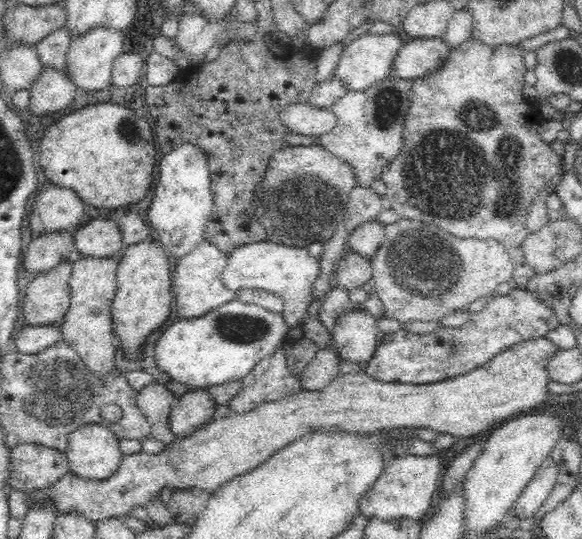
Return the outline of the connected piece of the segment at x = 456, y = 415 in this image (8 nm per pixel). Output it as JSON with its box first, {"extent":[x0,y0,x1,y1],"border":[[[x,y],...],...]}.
{"extent":[29,337,559,523],"border":[[[545,337],[519,341],[511,348],[496,354],[489,362],[479,368],[470,370],[430,385],[416,385],[396,382],[381,382],[369,376],[367,372],[361,374],[343,374],[334,378],[323,390],[301,391],[293,396],[287,396],[256,406],[251,412],[245,414],[221,413],[201,430],[180,438],[174,444],[167,446],[164,453],[150,454],[142,450],[140,453],[122,455],[117,470],[101,480],[81,478],[71,472],[65,474],[57,485],[43,491],[29,492],[35,497],[32,506],[43,504],[47,500],[55,500],[60,515],[71,510],[78,510],[86,518],[96,523],[101,518],[121,518],[131,514],[135,506],[146,508],[147,500],[157,496],[164,486],[173,486],[174,490],[185,488],[199,488],[211,493],[235,476],[241,476],[257,466],[263,464],[284,446],[290,445],[294,440],[307,434],[327,434],[327,432],[342,432],[343,434],[372,434],[382,430],[401,427],[430,428],[435,432],[444,432],[454,438],[467,438],[488,429],[495,422],[504,422],[509,418],[522,413],[530,412],[543,406],[543,400],[549,392],[546,384],[550,380],[547,374],[546,360],[552,352],[559,352],[559,348]]]}

